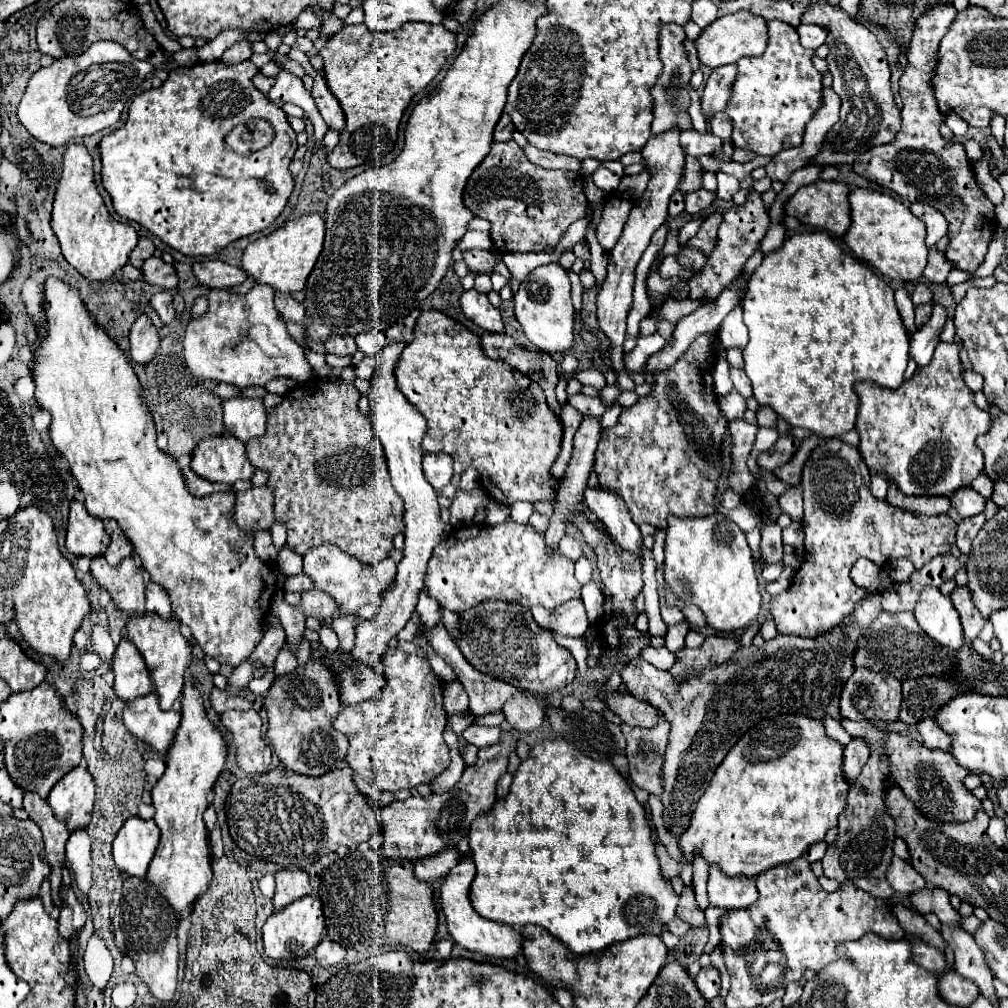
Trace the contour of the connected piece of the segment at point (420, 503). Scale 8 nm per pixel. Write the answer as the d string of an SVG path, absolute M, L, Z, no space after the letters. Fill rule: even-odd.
M390 341L380 351L378 371L370 379L370 391L368 391L370 417L374 423L374 431L378 433L378 437L386 449L392 487L398 491L398 495L406 503L404 559L398 563L396 583L384 595L378 615L372 621L362 621L358 625L356 645L350 651L350 655L354 659L358 659L360 663L364 663L368 667L374 667L378 673L382 671L382 655L384 655L384 649L388 647L388 641L392 637L396 637L412 617L412 611L418 601L418 591L424 585L426 563L432 557L432 549L444 539L444 533L448 533L448 527L440 521L440 507L436 501L436 491L432 489L432 485L428 485L428 481L422 473L424 451L422 451L420 443L426 433L426 421L424 421L422 413L412 403L408 403L408 399L398 391L396 379L394 379L394 365L396 365L404 347L406 347L406 341Z

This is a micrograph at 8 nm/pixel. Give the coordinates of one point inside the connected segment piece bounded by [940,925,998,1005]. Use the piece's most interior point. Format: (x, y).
(970, 963)

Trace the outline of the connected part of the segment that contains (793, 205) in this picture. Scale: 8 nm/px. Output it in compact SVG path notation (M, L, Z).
M816 181L808 187L800 187L788 201L786 201L786 215L796 217L804 225L818 227L834 237L844 237L850 227L850 203L848 203L850 189L840 181Z

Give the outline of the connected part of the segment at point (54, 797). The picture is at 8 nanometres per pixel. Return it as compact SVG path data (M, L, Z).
M76 767L64 775L46 799L58 819L66 823L70 831L84 829L90 823L94 805L94 781L88 769Z

